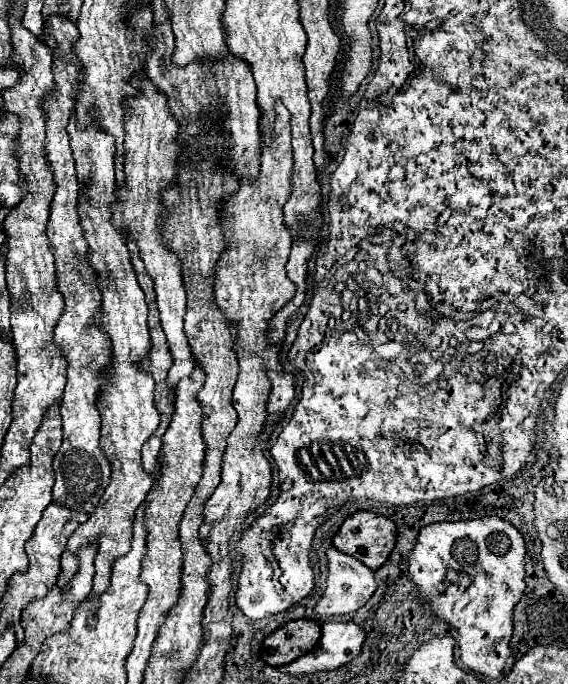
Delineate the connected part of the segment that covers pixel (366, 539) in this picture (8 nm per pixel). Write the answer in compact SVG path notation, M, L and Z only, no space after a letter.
M357 511L347 517L333 537L333 547L345 555L353 555L371 571L377 571L395 547L397 529L387 517L371 511Z

